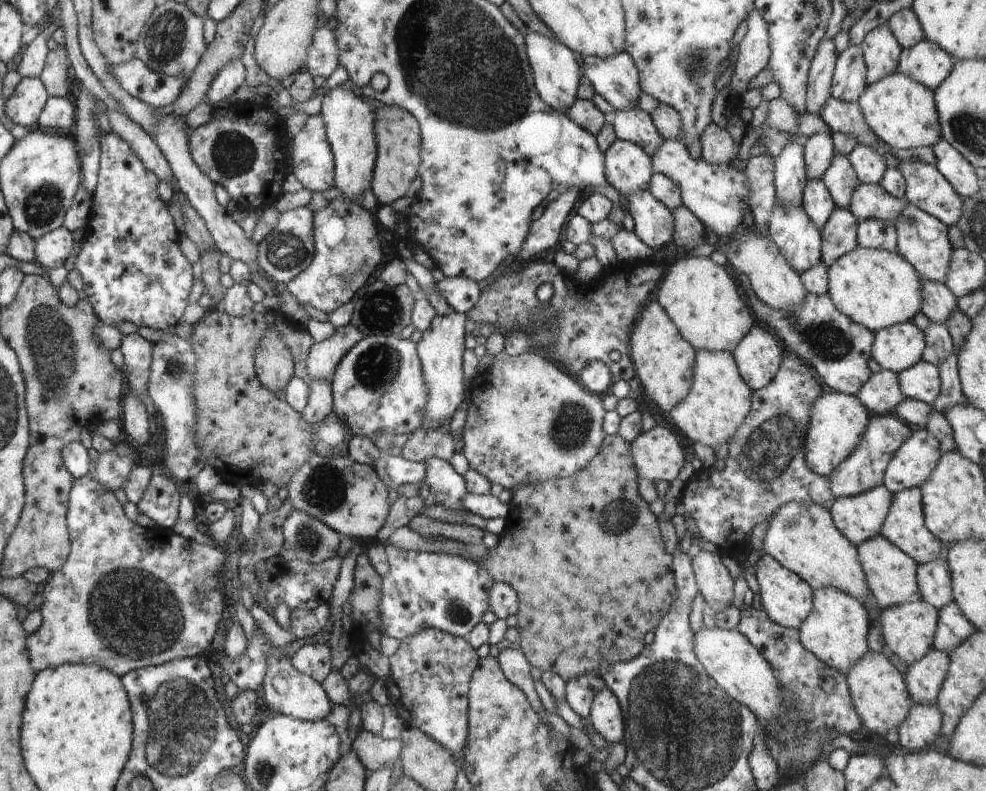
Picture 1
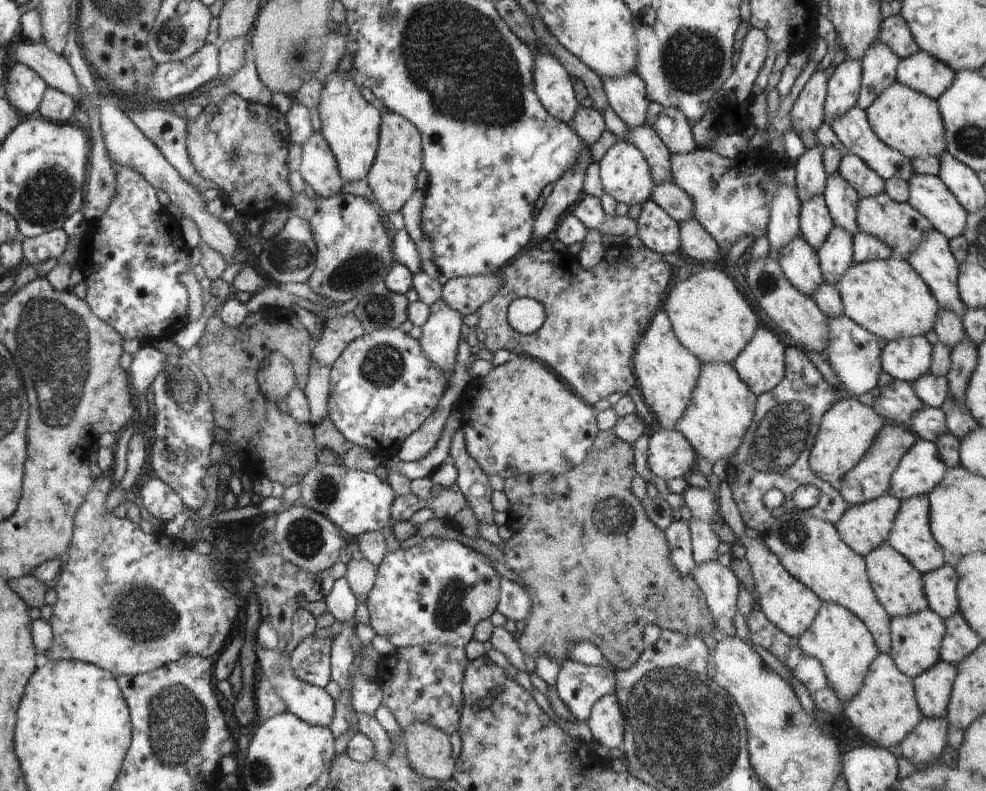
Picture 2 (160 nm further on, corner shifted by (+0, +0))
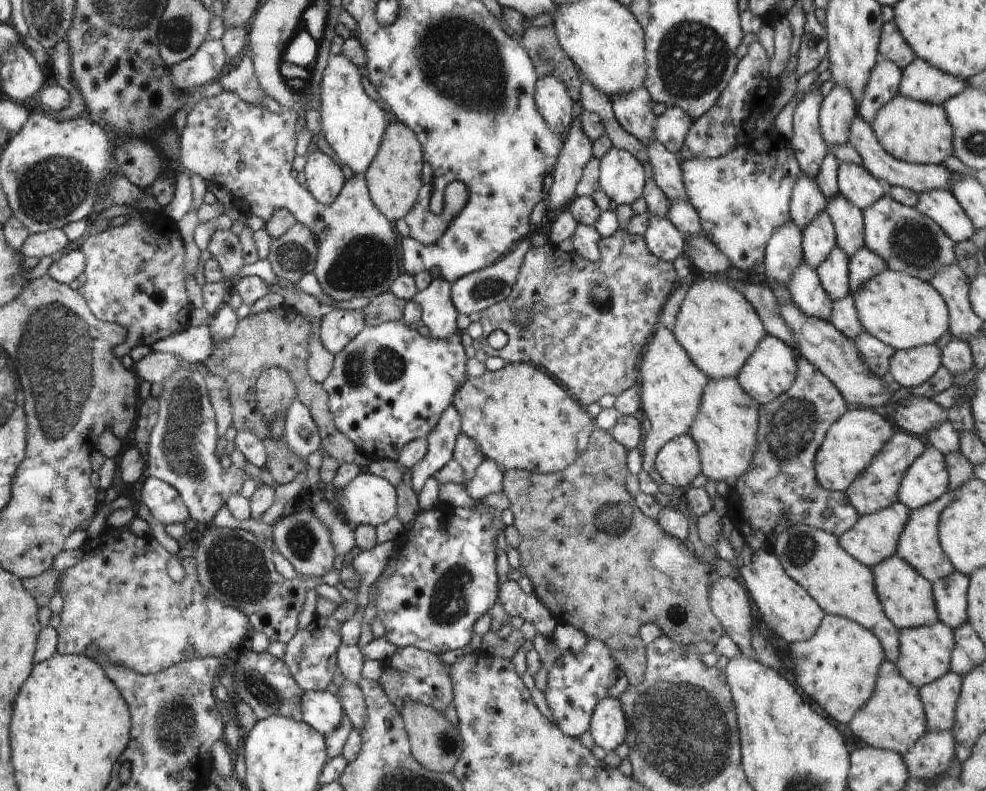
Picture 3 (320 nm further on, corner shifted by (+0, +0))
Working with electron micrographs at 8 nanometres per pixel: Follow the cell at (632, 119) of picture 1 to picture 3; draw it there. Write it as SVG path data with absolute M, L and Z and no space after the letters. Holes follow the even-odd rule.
M657 140L648 142L644 146L652 168L654 183L662 190L662 193L672 203L688 200L682 179L682 159L671 154Z

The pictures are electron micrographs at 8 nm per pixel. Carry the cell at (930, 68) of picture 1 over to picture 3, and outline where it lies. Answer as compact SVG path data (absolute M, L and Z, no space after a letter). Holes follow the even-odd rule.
M914 58L911 64L908 64L901 70L902 77L899 85L899 94L912 98L913 100L920 100L932 105L944 106L944 102L956 94L960 94L967 84L963 79L950 74L945 74L942 70L938 70L936 66L932 66L930 62L922 60L922 58Z

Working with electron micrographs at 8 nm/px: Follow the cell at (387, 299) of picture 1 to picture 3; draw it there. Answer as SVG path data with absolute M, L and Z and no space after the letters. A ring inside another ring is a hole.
M386 292L370 300L362 312L366 325L376 325L387 321L401 321L407 302Z

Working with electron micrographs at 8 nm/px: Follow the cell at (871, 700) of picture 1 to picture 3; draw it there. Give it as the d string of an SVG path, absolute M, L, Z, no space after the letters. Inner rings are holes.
M885 660L879 669L874 693L852 716L849 726L854 737L867 745L904 755L927 732L927 719L919 690L902 677L894 663Z

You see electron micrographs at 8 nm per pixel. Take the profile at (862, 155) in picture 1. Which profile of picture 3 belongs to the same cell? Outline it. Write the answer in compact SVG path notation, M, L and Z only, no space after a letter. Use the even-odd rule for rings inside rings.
M839 162L837 169L837 186L839 194L843 195L852 205L860 211L873 206L886 194L885 185L871 176L871 173L862 165L855 163Z

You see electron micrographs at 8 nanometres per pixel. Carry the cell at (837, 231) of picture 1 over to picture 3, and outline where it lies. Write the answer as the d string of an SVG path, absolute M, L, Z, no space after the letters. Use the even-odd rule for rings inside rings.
M836 246L825 262L815 270L822 287L831 301L851 296L849 284L849 258Z

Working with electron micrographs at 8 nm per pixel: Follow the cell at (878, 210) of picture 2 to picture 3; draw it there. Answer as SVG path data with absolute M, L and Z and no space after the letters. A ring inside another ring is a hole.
M888 194L863 211L863 224L867 250L882 258L889 270L930 281L955 264L955 243L942 228L915 207L899 204Z

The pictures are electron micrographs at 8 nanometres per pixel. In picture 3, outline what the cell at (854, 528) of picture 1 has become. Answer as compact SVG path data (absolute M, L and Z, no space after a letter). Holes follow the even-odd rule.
M898 501L885 510L863 515L851 530L839 538L840 547L857 562L872 569L896 555L899 539L909 522L909 515L909 509Z

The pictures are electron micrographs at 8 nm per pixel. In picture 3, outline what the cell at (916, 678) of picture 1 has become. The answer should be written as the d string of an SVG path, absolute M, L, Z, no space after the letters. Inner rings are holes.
M949 671L938 681L922 686L919 690L927 719L927 731L951 731L955 709L961 692L962 678Z

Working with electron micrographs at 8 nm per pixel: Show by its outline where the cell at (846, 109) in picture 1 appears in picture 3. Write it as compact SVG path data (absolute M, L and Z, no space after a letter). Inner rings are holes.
M856 114L850 124L848 143L856 148L858 155L862 158L862 166L871 173L873 178L876 178L880 182L885 182L887 185L894 187L903 187L918 194L928 193L934 190L950 191L953 188L953 174L948 168L942 166L942 164L918 165L890 157L890 154L887 154L879 144L870 124L860 114Z

